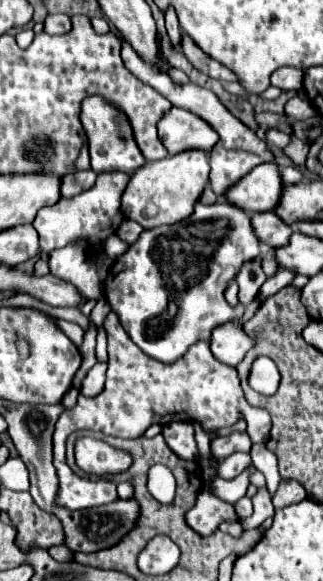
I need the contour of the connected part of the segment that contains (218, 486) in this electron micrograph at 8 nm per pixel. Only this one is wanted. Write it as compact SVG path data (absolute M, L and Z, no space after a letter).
M245 470L243 474L239 474L239 476L233 478L233 480L215 478L215 480L211 482L211 492L217 494L219 498L223 498L223 500L235 504L237 500L241 500L241 498L245 496L245 492L247 492L247 488L249 488L249 484L251 484L249 476L251 476L251 472Z

